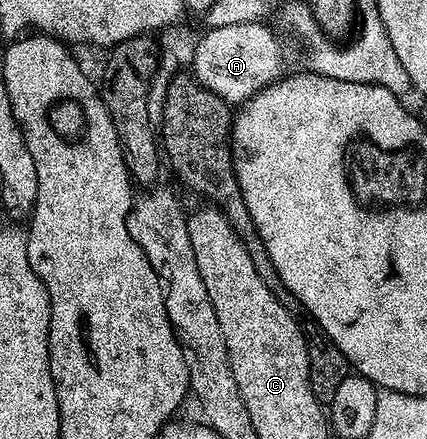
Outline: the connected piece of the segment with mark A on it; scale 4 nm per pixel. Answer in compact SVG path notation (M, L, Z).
M263 21L233 23L230 27L207 29L198 38L195 54L189 64L194 77L228 105L242 105L266 85L272 85L288 72L284 38L272 29Z

